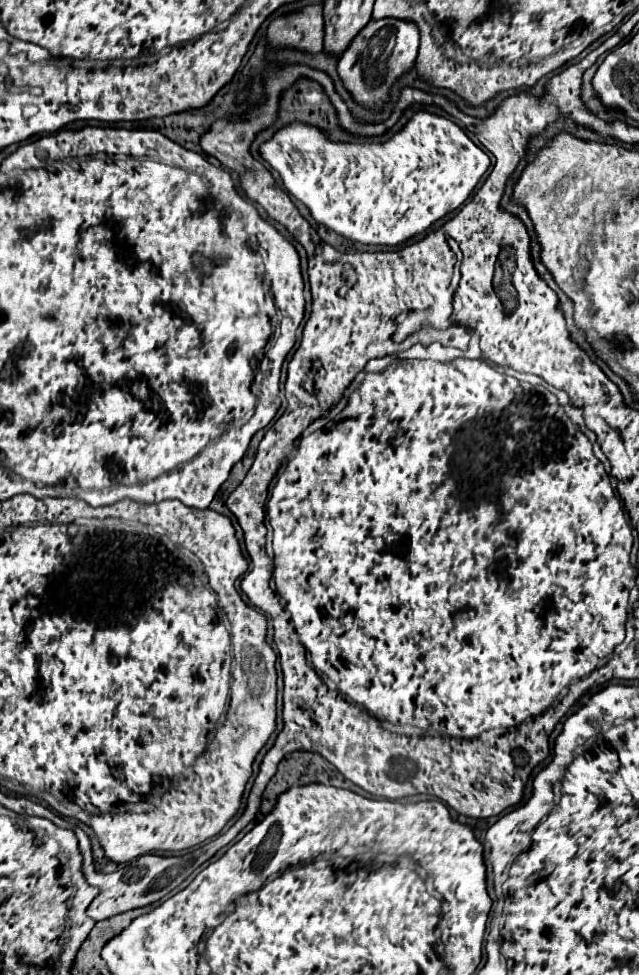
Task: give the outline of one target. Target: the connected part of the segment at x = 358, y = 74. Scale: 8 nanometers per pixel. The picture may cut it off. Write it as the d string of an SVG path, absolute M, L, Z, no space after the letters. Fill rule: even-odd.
M370 19L370 23L354 37L354 43L342 53L338 63L338 75L344 81L346 89L354 95L358 103L364 103L368 107L374 107L374 103L382 103L388 99L388 89L400 77L404 71L408 71L414 65L414 59L418 55L418 25L408 19Z

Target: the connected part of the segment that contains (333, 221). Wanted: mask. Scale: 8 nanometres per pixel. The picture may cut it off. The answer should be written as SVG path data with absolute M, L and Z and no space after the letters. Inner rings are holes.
M426 109L416 111L394 137L372 143L332 141L322 127L292 121L260 145L260 155L280 173L286 191L302 201L320 225L356 243L390 247L426 233L436 221L460 209L490 167L490 157L458 123Z

